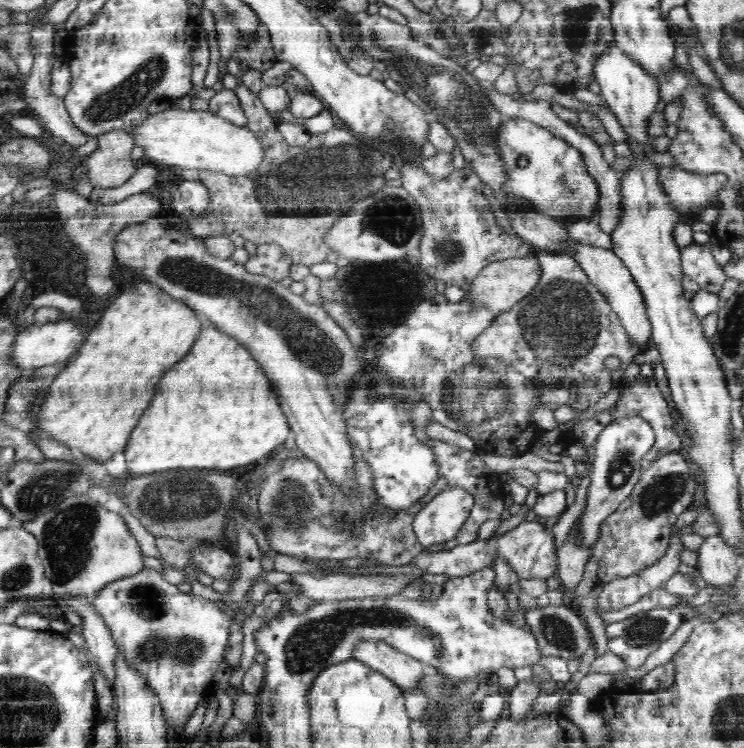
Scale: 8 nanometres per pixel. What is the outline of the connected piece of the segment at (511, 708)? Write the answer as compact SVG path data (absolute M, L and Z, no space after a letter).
M540 676L532 680L517 682L515 688L508 693L508 719L514 722L524 721L527 712L532 709L532 702L543 694Z

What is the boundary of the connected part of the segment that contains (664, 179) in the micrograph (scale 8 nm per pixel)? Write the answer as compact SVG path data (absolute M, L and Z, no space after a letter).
M659 167L660 185L676 213L699 213L710 204L710 198L720 194L724 177L718 175L692 175L687 170Z

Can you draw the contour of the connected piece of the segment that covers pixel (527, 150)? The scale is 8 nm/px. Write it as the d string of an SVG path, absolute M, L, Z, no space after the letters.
M514 117L506 119L496 132L495 146L501 162L506 172L506 182L504 183L504 194L506 198L510 198L510 202L530 202L532 210L546 217L558 221L560 224L576 221L576 218L590 218L592 214L596 214L599 210L600 187L596 180L588 170L584 163L584 154L568 141L552 132L546 127L530 121Z

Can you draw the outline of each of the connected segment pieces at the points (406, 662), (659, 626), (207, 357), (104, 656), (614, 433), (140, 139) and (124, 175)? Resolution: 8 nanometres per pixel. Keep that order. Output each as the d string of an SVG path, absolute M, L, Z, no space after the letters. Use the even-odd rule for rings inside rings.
M362 639L352 652L353 660L384 674L400 689L420 690L417 685L424 677L420 661L411 658L408 654L403 654L396 647L388 645L388 642Z
M680 604L668 608L653 608L632 615L622 621L609 623L606 626L606 639L610 653L616 654L626 666L640 668L646 659L658 650L662 642L666 642L686 620L694 618L698 611L691 606Z
M216 326L200 330L192 350L168 370L156 388L164 388L164 392L158 394L152 406L148 406L148 410L142 414L124 448L130 478L160 471L175 472L178 469L218 468L230 472L236 467L271 456L281 448L291 431L279 400L264 376L264 370L244 345Z
M62 596L66 603L81 615L82 625L78 629L85 640L86 653L91 659L92 665L100 669L100 673L108 680L110 689L115 686L115 665L119 654L116 643L101 616L97 613L92 602L86 602L81 598L69 598Z
M628 414L628 417L614 418L600 432L593 446L593 473L588 484L585 508L575 522L569 534L576 537L576 543L590 547L599 537L601 522L608 518L626 500L643 473L648 450L652 448L656 435L654 429L640 414ZM580 531L580 536L575 534Z
M174 106L147 116L139 125L134 126L130 132L134 136L134 142L138 148L146 152L150 160L164 164L164 168L181 170L185 168L222 171L228 176L246 176L250 171L256 170L263 159L263 148L255 134L249 132L247 126L236 126L229 120L219 117L210 111L198 111L194 109L181 110Z
M114 130L97 136L97 150L88 156L94 188L110 190L131 180L136 173L132 163L133 142L128 133Z

